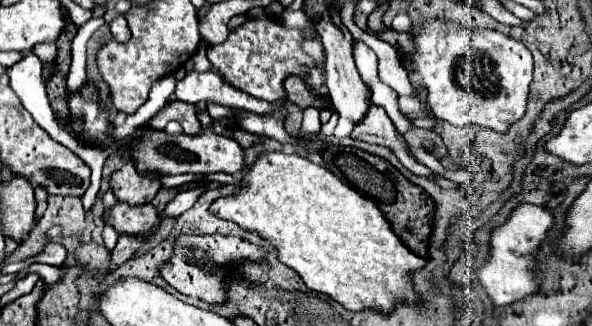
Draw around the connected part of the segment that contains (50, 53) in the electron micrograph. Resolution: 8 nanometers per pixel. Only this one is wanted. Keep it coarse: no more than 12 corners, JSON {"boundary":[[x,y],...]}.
{"boundary":[[39,43],[31,49],[41,63],[51,63],[57,57],[53,43]]}

